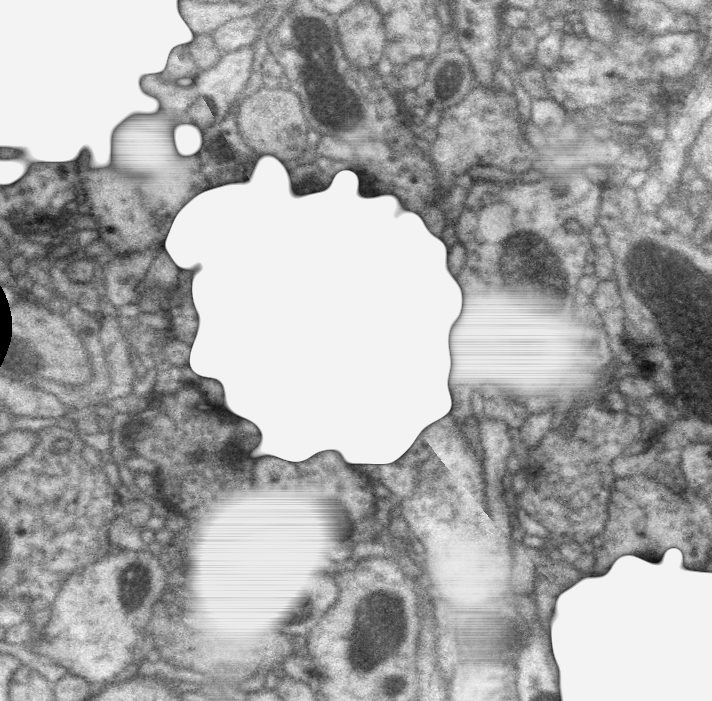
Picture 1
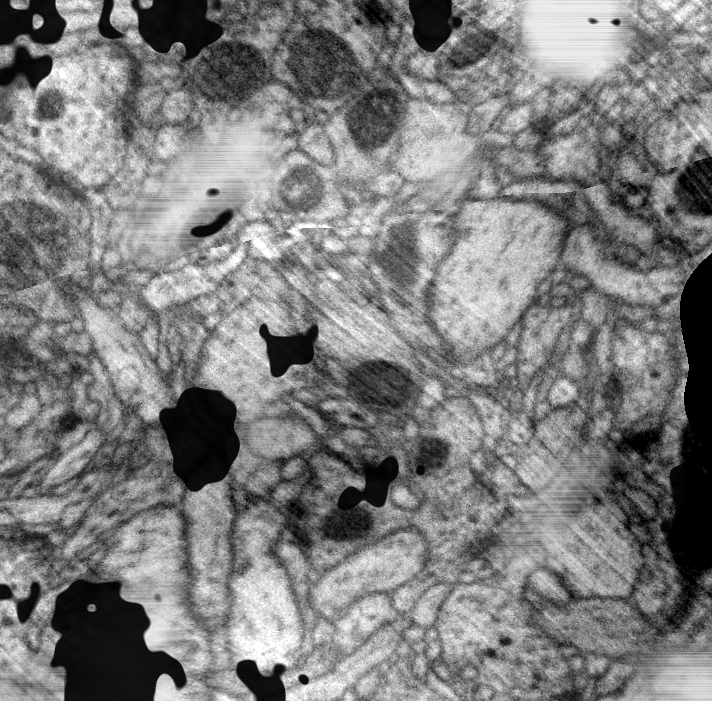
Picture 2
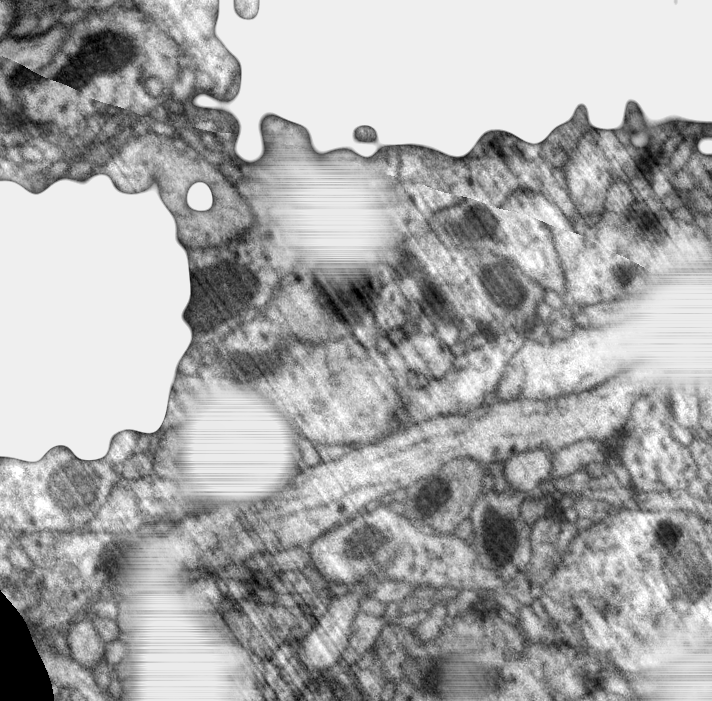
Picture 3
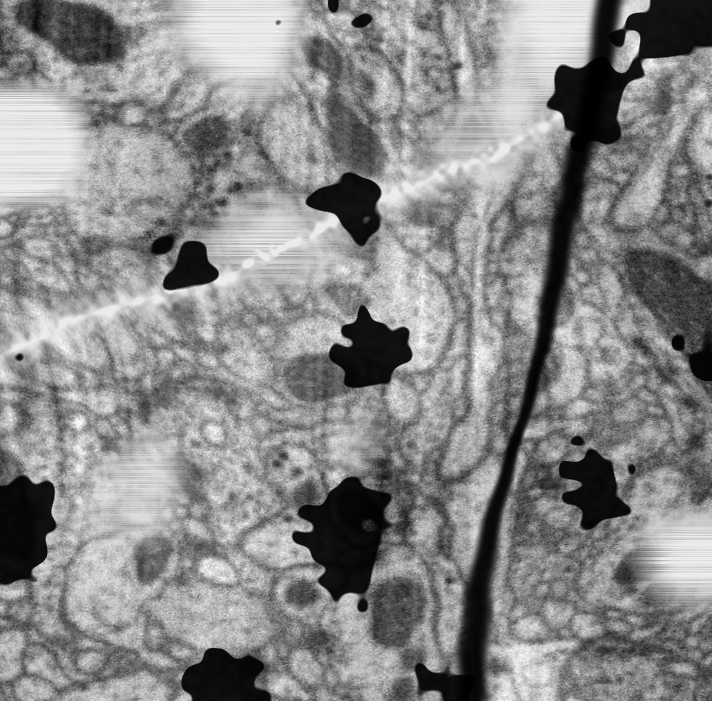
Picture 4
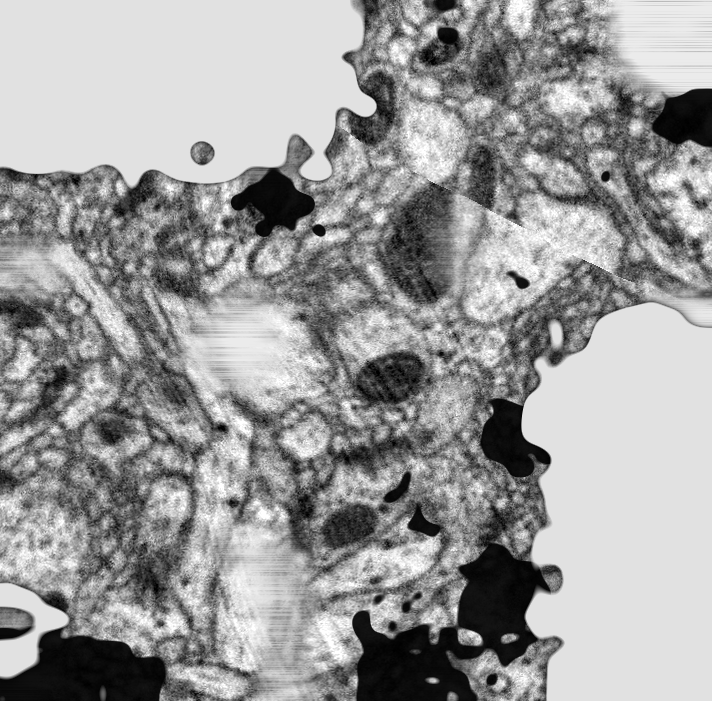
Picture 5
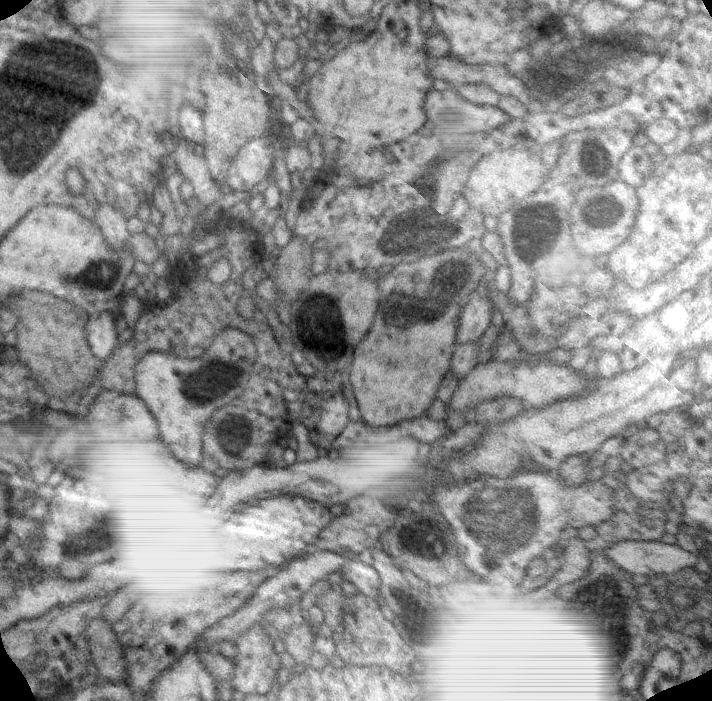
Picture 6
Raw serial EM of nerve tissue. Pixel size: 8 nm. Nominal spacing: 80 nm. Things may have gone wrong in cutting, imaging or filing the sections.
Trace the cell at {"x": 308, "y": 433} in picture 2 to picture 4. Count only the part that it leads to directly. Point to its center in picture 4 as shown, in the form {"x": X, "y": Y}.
{"x": 403, "y": 403}

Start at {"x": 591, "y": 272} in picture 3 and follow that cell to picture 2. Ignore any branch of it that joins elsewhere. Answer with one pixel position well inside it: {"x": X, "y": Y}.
{"x": 353, "y": 630}

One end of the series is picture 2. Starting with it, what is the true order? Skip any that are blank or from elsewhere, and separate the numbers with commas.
2, 5, 3, 6, 4, 1

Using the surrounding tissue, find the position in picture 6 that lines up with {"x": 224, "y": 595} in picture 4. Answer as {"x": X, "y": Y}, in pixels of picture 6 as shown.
{"x": 86, "y": 354}

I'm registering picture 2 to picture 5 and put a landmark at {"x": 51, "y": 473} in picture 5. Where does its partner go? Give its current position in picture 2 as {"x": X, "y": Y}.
{"x": 27, "y": 519}

